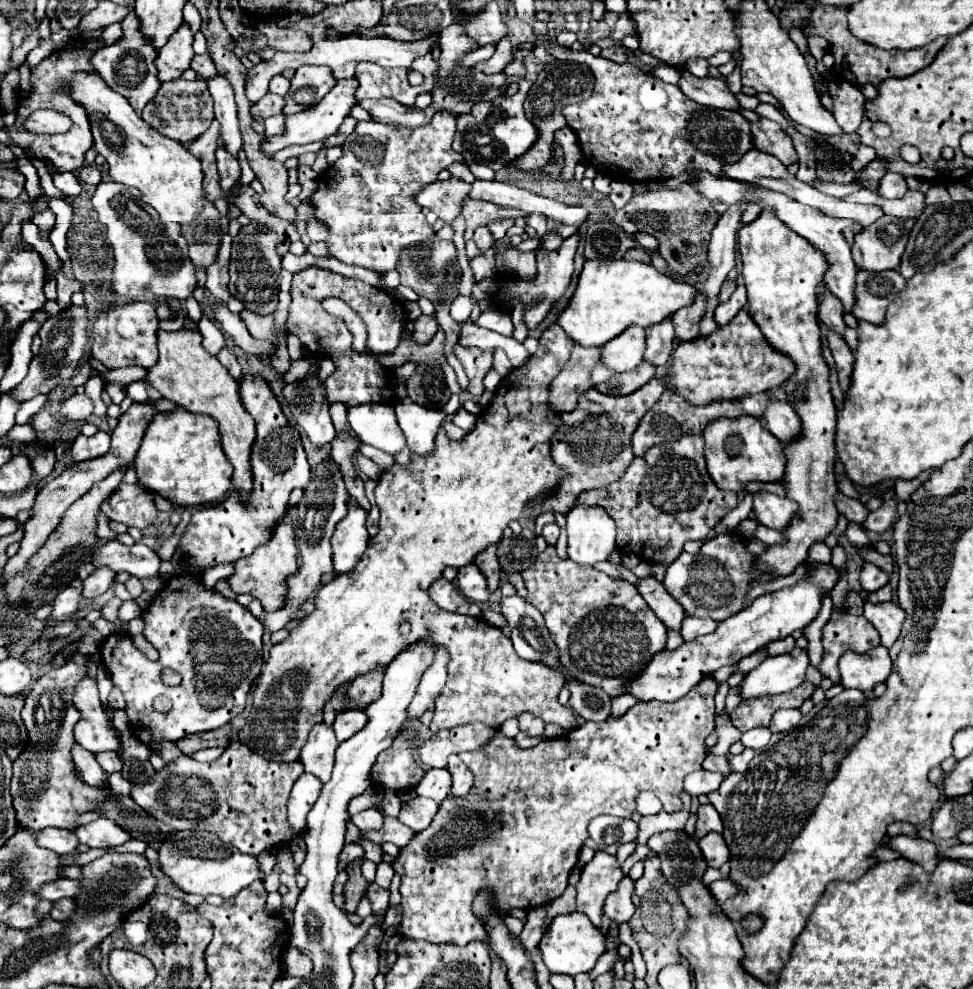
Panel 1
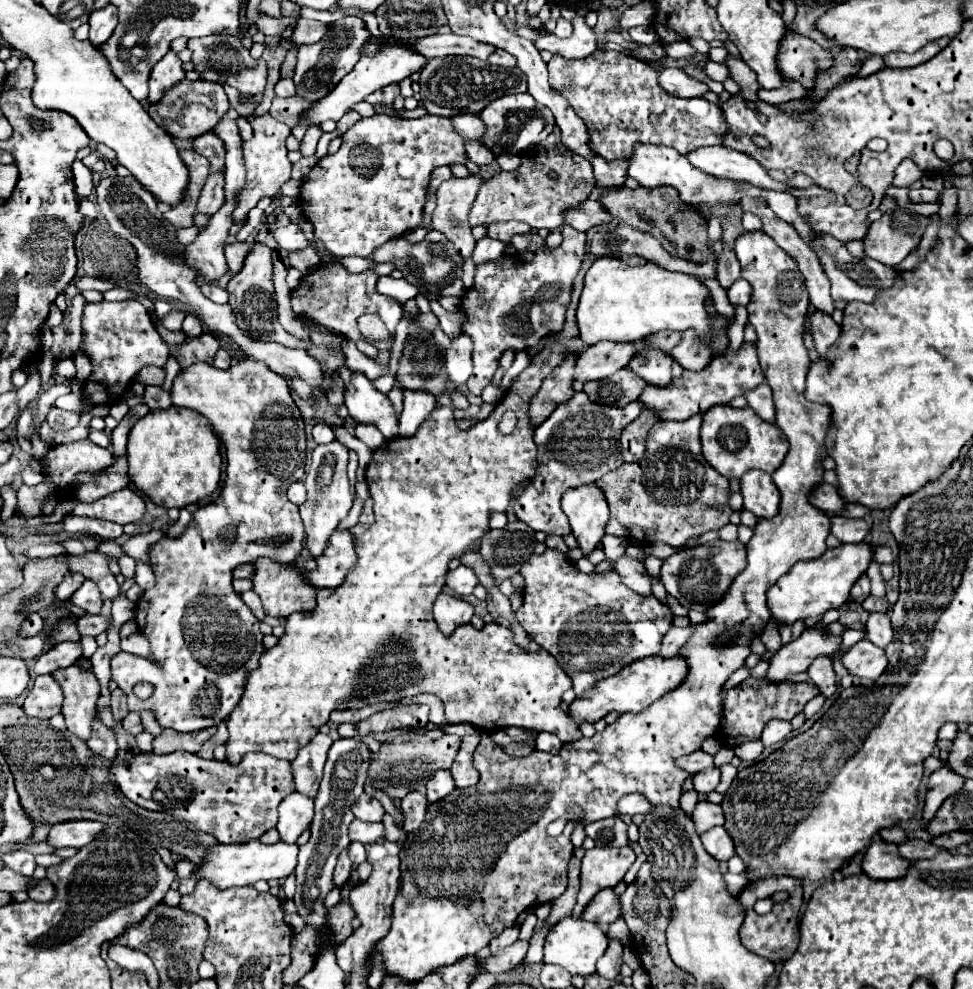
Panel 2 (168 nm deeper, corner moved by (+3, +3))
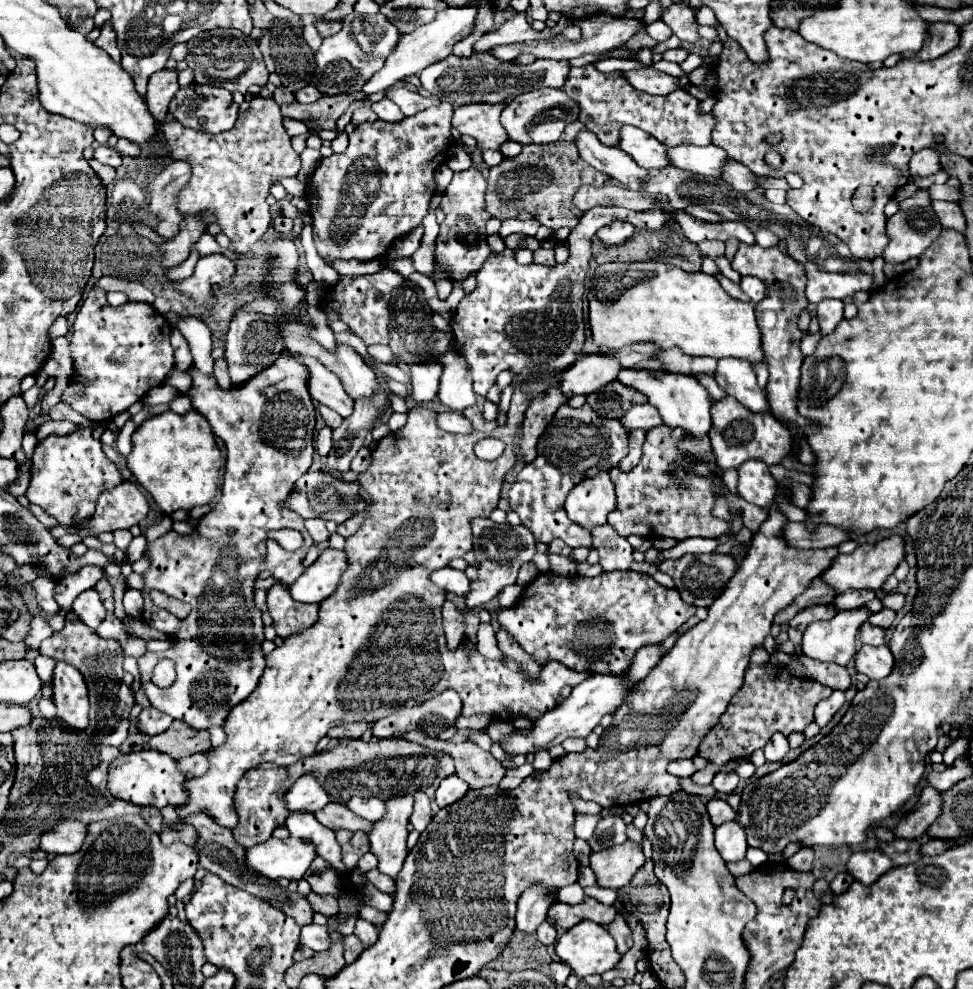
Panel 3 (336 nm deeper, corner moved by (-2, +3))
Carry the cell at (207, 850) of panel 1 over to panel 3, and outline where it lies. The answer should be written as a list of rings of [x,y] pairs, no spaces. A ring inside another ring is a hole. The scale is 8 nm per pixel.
[[[292,836],[286,840],[270,838],[246,850],[248,866],[270,880],[300,880],[310,868],[314,856],[318,856],[318,852],[312,842]]]

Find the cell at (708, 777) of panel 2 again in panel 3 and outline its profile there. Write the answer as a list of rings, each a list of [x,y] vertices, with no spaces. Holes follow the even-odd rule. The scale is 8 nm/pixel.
[[[720,772],[720,774],[714,776],[712,786],[716,788],[718,794],[730,796],[730,794],[734,794],[734,790],[736,790],[736,786],[738,786],[738,780],[740,780],[740,778],[738,778],[736,772]]]

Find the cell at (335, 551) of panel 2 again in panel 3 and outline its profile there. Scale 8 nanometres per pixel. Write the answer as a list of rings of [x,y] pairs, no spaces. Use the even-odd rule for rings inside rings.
[[[326,548],[320,558],[304,570],[304,574],[290,586],[290,596],[296,602],[322,602],[328,598],[346,570],[346,552]]]

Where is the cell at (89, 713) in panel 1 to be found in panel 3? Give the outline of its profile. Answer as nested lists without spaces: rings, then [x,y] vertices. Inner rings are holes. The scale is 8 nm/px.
[[[56,664],[52,678],[56,718],[72,728],[88,726],[88,696],[82,674],[72,664]]]

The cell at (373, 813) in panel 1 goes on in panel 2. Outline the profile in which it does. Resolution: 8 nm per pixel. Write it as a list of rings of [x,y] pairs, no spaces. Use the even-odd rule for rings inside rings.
[[[367,794],[359,796],[359,798],[355,800],[355,804],[351,806],[351,810],[353,810],[355,818],[365,820],[365,822],[379,822],[381,816],[385,814],[383,806],[381,806],[375,798],[371,798],[371,796],[367,796]]]

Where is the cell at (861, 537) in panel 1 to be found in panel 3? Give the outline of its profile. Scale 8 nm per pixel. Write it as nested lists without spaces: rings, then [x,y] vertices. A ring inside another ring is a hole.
[[[892,592],[886,594],[886,596],[882,598],[882,602],[884,602],[886,608],[890,608],[890,610],[894,610],[894,612],[900,612],[900,610],[904,608],[905,597],[898,592]]]

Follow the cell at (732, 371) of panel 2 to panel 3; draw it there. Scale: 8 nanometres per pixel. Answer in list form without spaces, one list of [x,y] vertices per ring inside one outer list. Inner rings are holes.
[[[650,404],[634,406],[634,408],[630,408],[630,412],[626,412],[626,416],[622,416],[622,426],[626,428],[626,432],[638,430],[638,428],[650,430],[660,424],[662,424],[662,418],[658,418],[658,410],[654,410],[654,406],[650,406]]]

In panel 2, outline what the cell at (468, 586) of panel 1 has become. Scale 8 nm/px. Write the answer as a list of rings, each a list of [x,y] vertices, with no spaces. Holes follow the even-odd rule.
[[[461,564],[457,570],[451,570],[447,574],[447,586],[457,596],[469,596],[469,594],[473,594],[473,590],[475,590],[477,584],[479,584],[479,580],[477,580],[475,572],[469,566]]]

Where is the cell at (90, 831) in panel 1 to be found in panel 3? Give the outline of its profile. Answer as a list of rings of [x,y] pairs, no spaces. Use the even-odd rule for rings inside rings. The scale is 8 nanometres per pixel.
[[[60,822],[50,832],[42,834],[40,848],[52,854],[74,854],[82,848],[86,838],[86,824],[82,822]]]

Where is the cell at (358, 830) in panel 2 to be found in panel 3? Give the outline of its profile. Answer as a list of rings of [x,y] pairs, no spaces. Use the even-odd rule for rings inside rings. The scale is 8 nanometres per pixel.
[[[328,802],[326,808],[320,808],[314,816],[318,818],[318,822],[322,822],[324,826],[328,826],[332,830],[338,830],[338,828],[346,828],[352,832],[356,832],[356,830],[370,832],[372,830],[372,822],[356,816],[342,802]]]

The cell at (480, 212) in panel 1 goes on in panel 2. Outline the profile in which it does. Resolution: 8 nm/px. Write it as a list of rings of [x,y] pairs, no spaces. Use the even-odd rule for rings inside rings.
[[[555,126],[551,136],[545,140],[545,146],[537,146],[523,154],[523,164],[515,172],[499,172],[481,184],[477,200],[469,210],[469,224],[479,226],[491,222],[519,220],[537,230],[555,230],[563,224],[563,210],[583,202],[589,196],[593,184],[595,180],[591,164],[585,158],[569,152],[561,144],[561,132]],[[551,170],[559,174],[557,182],[549,178]]]

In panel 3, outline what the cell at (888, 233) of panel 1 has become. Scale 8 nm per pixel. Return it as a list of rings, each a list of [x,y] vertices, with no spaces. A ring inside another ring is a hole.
[[[932,206],[898,210],[888,218],[886,234],[890,238],[882,258],[890,264],[920,258],[922,252],[940,236],[940,220]]]

